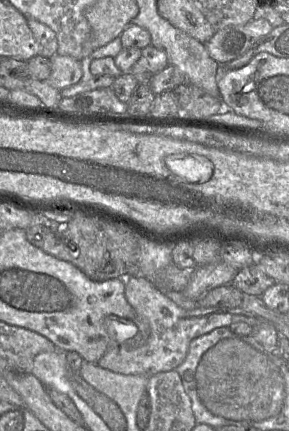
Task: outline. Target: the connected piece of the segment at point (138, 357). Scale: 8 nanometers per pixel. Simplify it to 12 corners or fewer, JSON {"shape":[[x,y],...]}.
{"shape":[[144,276],[125,297],[149,325],[108,324],[111,345],[97,362],[123,375],[175,370],[193,339],[265,320],[241,307],[183,309]]}

